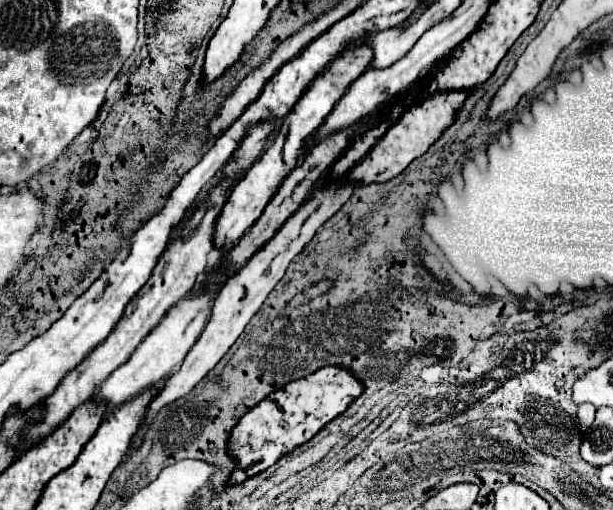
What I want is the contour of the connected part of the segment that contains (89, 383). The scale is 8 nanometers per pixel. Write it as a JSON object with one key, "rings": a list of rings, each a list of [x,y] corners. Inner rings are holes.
{"rings":[[[265,119],[265,121],[259,121],[257,125],[253,125],[245,133],[239,147],[235,149],[231,159],[221,169],[219,183],[207,193],[207,199],[195,207],[191,217],[185,221],[185,227],[181,229],[181,233],[169,243],[169,247],[165,249],[165,253],[157,261],[157,267],[153,269],[149,281],[127,303],[123,317],[109,333],[109,339],[101,341],[73,371],[69,371],[69,375],[65,375],[65,379],[61,381],[57,391],[53,395],[49,395],[49,399],[45,399],[45,403],[47,403],[45,415],[41,417],[39,423],[33,423],[27,427],[27,437],[25,437],[27,447],[37,443],[39,439],[45,439],[51,431],[55,431],[59,427],[59,423],[63,419],[69,417],[69,413],[75,407],[89,401],[95,395],[97,387],[101,387],[101,383],[109,377],[109,373],[113,369],[117,369],[121,363],[125,363],[125,359],[129,359],[129,355],[135,351],[137,343],[141,343],[141,339],[145,339],[145,335],[149,335],[153,325],[157,325],[161,321],[161,315],[165,315],[165,311],[169,307],[173,307],[173,303],[177,303],[177,299],[181,299],[181,295],[185,295],[185,291],[189,291],[189,287],[193,287],[193,283],[197,281],[197,275],[201,275],[201,271],[205,271],[205,267],[209,263],[209,253],[213,251],[213,233],[215,233],[213,225],[217,223],[217,217],[227,201],[227,193],[245,175],[245,171],[261,157],[265,143],[267,143],[269,135],[275,131],[275,127],[277,127],[275,119]]]}

